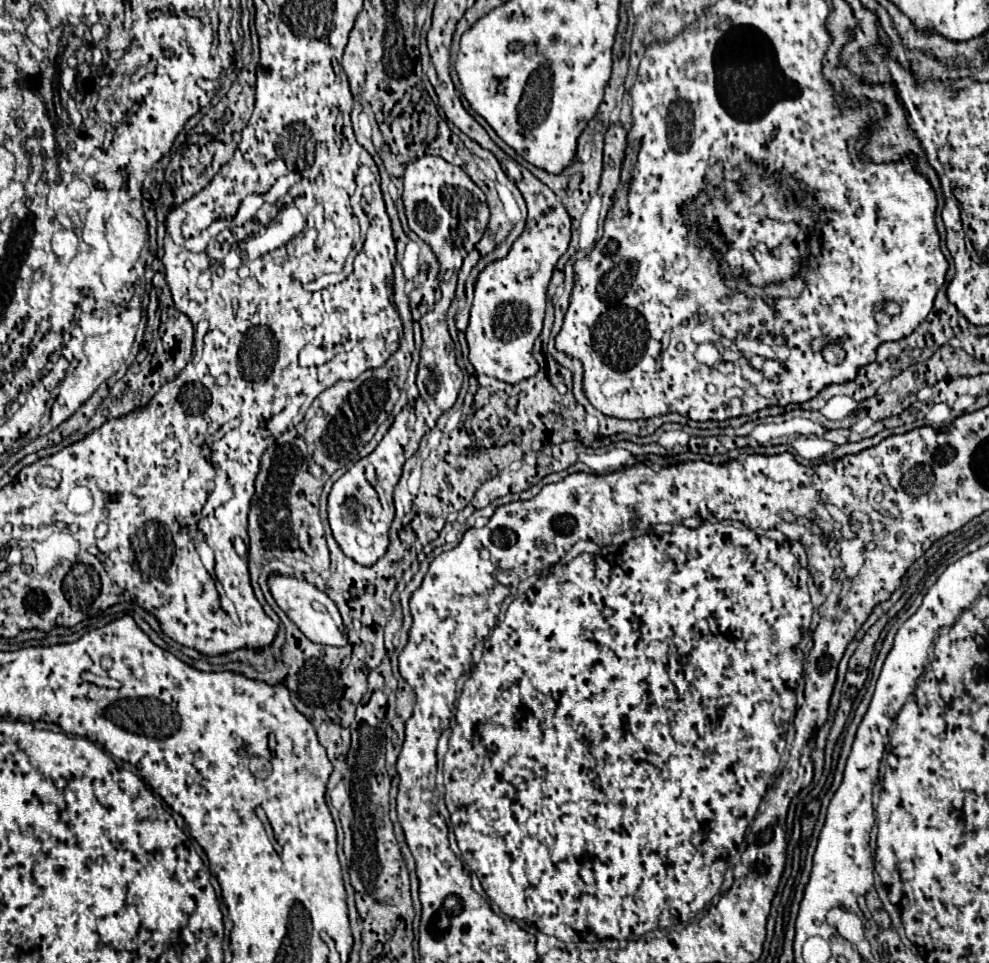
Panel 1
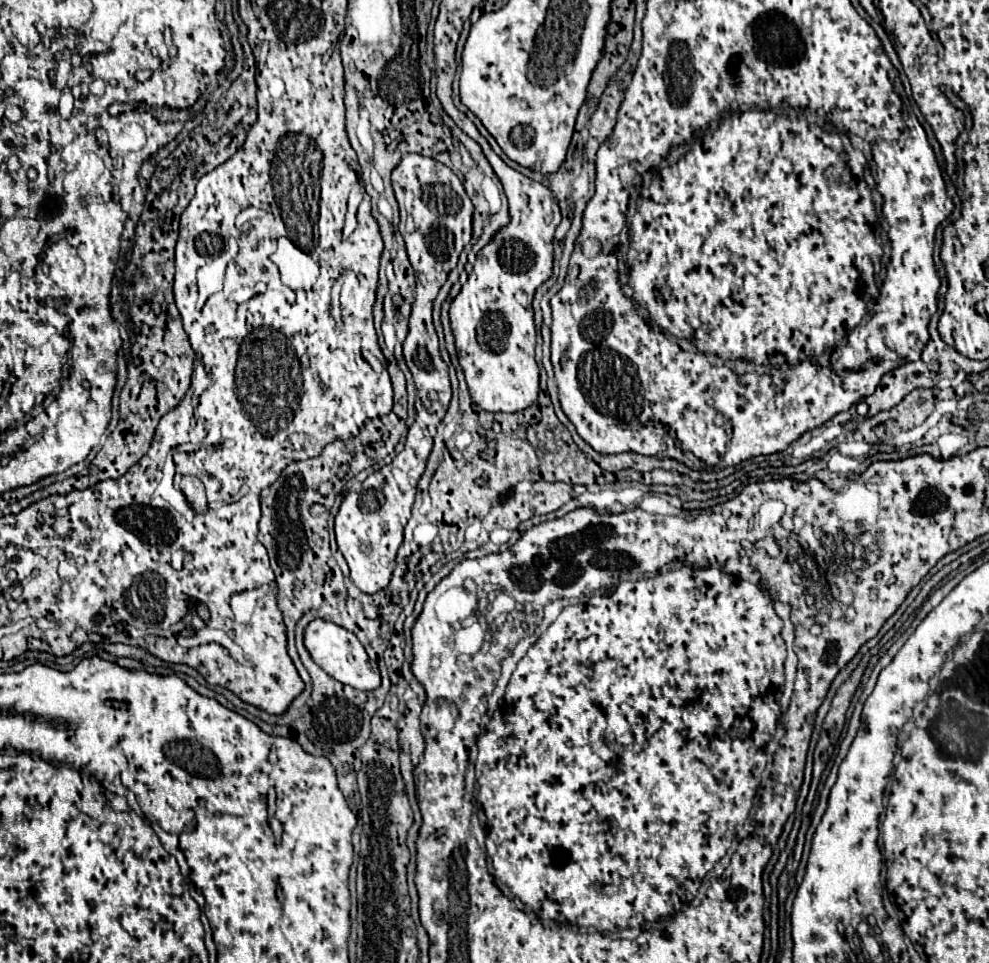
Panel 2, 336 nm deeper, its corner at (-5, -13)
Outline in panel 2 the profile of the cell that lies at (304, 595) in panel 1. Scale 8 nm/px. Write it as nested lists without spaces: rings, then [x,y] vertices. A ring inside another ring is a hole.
[[[313,619],[307,627],[305,627],[305,647],[307,651],[311,653],[313,661],[323,667],[333,679],[345,683],[345,685],[351,685],[355,689],[361,689],[361,691],[371,691],[371,689],[377,689],[377,685],[381,683],[381,677],[379,677],[379,669],[375,665],[375,661],[371,661],[363,649],[363,645],[359,643],[359,639],[343,629],[341,625],[335,625],[331,621],[325,621],[325,619]]]

